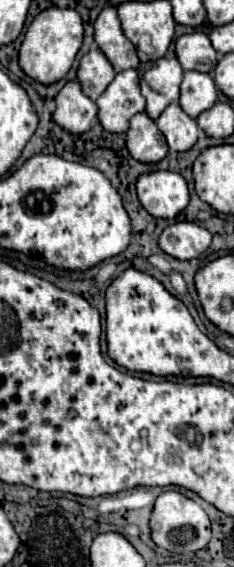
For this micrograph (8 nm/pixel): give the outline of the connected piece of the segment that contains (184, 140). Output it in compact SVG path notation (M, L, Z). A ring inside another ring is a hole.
M172 103L156 119L158 129L164 133L172 151L188 151L198 139L198 123L178 103Z

